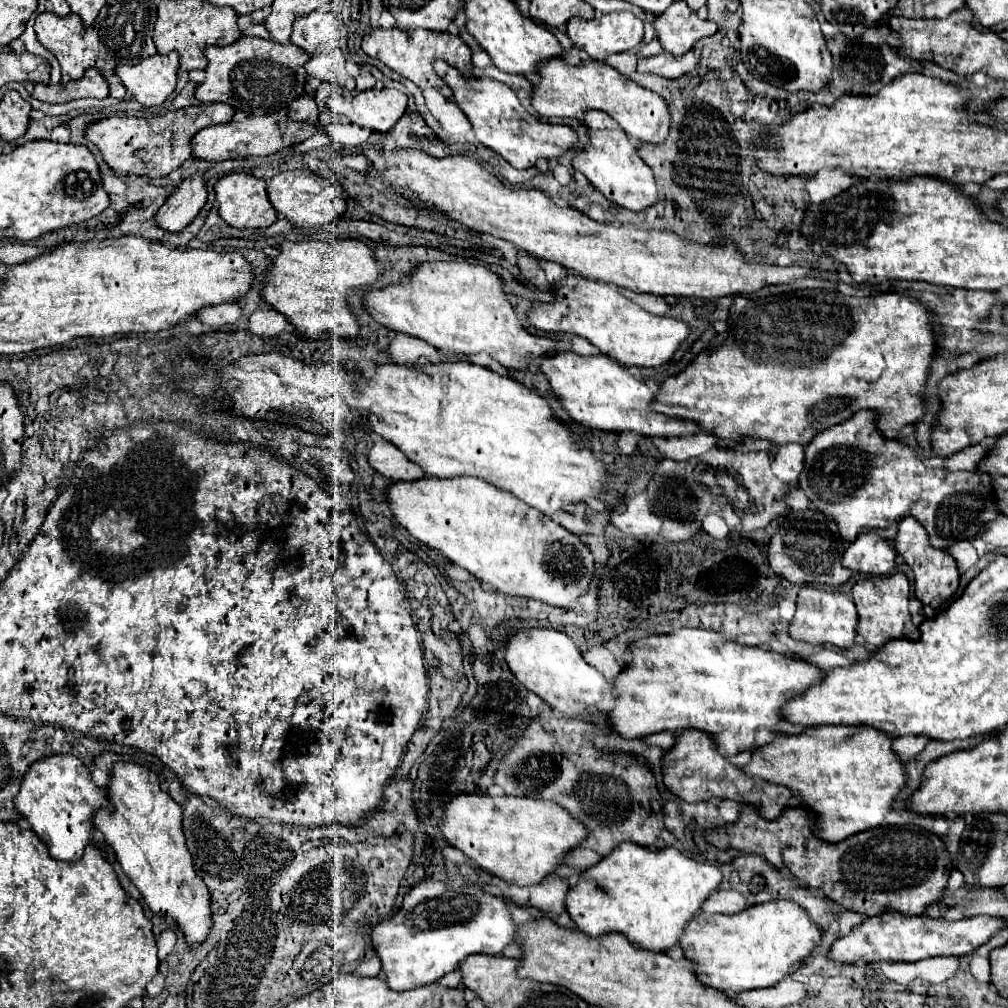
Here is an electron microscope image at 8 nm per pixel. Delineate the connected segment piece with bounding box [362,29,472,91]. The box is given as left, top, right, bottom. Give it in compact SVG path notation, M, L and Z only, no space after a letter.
M376 29L370 35L364 37L362 49L366 55L380 59L384 65L388 65L392 71L400 73L402 77L414 81L422 91L424 89L436 89L436 73L434 73L434 61L444 59L452 67L456 67L462 75L470 73L470 49L460 39L450 35L448 31L444 35L432 35L430 31L414 31L412 35L404 35L400 29Z

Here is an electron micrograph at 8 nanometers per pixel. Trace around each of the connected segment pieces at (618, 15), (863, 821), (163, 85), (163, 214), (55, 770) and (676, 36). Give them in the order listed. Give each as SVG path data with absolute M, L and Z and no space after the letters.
M630 11L606 13L600 19L590 19L590 21L582 19L582 17L572 17L568 21L568 37L572 39L574 47L588 53L588 57L604 61L614 53L636 49L642 43L642 37L644 37L644 23L642 23L642 19L638 19Z
M860 725L808 727L800 735L778 735L772 743L758 747L744 771L792 789L816 815L816 835L842 841L848 835L882 827L886 815L894 811L896 797L908 781L904 761L892 749L894 739Z
M176 51L170 55L154 55L132 67L116 67L116 75L136 101L146 107L156 107L162 105L176 89L178 59Z
M196 171L194 175L186 177L160 207L160 211L156 213L158 227L170 233L182 231L200 213L200 209L206 205L206 199L208 191L204 173Z
M58 753L42 757L28 767L14 805L30 823L32 831L46 843L52 857L76 861L92 841L90 825L94 811L108 807L108 801L104 791L94 785L88 767L78 757L70 753Z
M674 1L660 17L654 19L654 27L664 51L672 55L688 53L696 41L718 31L718 25L714 21L692 15L684 1Z

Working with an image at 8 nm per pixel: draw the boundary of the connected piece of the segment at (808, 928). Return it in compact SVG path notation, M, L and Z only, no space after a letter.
M768 901L734 915L700 913L688 923L680 945L684 955L696 963L694 971L702 983L736 995L778 985L808 959L820 939L822 929L812 921L808 911L792 901Z

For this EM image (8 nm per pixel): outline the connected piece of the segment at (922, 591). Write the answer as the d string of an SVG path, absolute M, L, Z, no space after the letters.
M902 519L900 521L900 531L896 535L896 551L904 557L904 561L912 567L914 571L914 595L922 601L922 603L930 603L930 605L942 605L952 593L956 593L958 589L958 567L956 561L942 549L936 549L930 545L930 537L926 533L926 529L914 519Z

